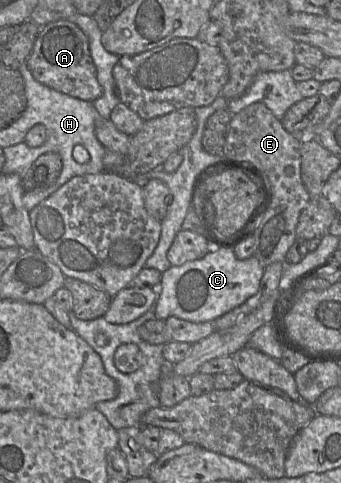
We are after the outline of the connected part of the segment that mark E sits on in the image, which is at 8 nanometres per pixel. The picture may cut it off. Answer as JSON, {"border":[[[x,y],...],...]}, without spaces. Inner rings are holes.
{"border":[[[255,102],[232,114],[228,125],[224,157],[246,160],[263,174],[271,191],[271,203],[260,219],[253,236],[254,256],[266,267],[284,262],[286,254],[297,239],[296,227],[301,211],[311,197],[301,178],[301,142],[287,132],[282,123],[260,102]]]}

